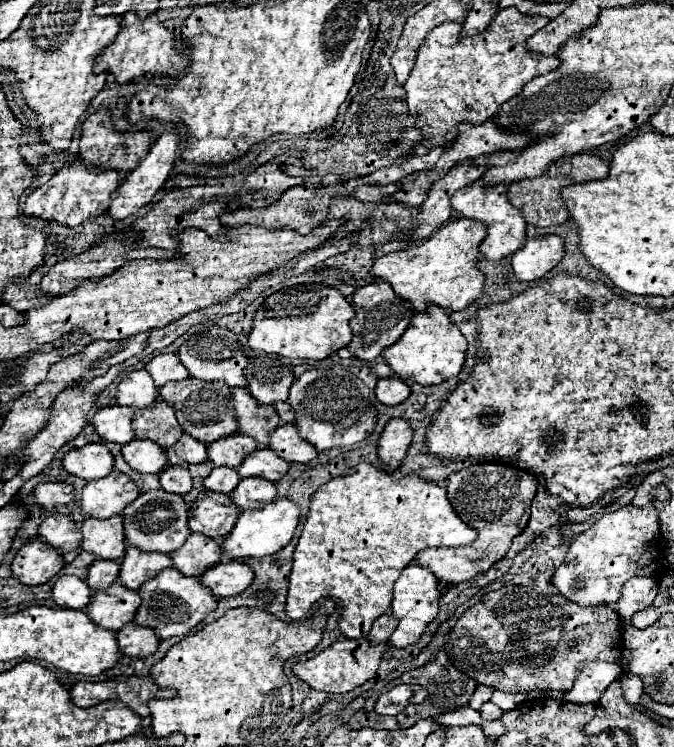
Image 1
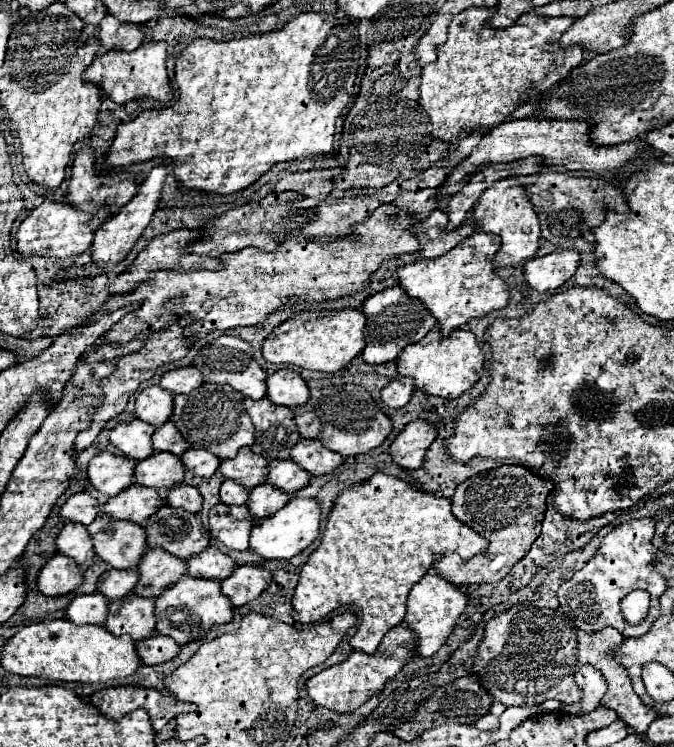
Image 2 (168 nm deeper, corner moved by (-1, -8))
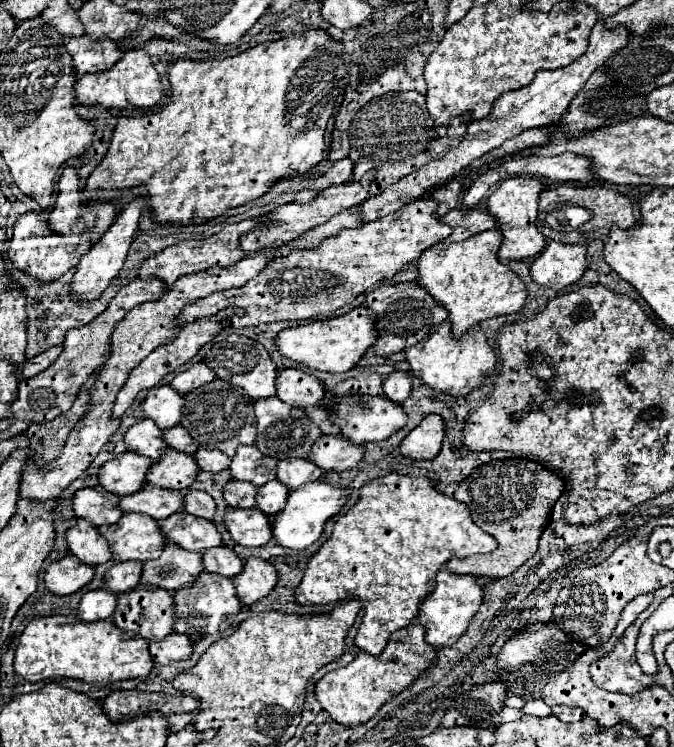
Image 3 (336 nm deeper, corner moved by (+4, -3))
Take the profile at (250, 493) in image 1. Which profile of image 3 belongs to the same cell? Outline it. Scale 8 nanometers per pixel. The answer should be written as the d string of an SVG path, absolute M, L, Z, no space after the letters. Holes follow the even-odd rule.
M273 479L259 487L259 491L255 495L255 507L259 511L263 511L265 515L275 515L285 507L287 495L289 495L289 489L283 483L279 483L277 479Z

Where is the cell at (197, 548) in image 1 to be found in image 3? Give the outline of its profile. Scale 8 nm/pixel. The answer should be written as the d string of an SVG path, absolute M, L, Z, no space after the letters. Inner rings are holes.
M213 547L203 551L203 567L209 573L219 573L223 577L235 577L243 569L243 559L239 559L229 547Z

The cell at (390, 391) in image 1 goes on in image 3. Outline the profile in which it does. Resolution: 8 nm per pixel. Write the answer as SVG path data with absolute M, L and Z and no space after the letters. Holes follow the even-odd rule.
M393 371L383 381L383 393L393 403L403 403L411 395L411 375L405 371Z

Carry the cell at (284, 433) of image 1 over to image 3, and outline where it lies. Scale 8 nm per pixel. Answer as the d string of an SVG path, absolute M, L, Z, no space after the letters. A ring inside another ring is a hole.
M321 435L309 451L309 461L317 463L317 467L321 467L325 473L353 469L361 457L363 457L363 447L353 445L343 437L339 439L339 435L337 437Z

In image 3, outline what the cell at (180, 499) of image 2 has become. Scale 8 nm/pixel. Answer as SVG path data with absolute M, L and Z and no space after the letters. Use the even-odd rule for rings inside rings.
M187 489L185 491L185 513L203 517L203 519L213 519L215 513L215 501L209 493L197 491L197 489Z

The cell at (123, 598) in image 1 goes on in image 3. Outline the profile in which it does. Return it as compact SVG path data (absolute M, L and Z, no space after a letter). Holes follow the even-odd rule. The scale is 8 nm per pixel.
M141 583L135 589L117 595L117 611L113 613L113 623L125 631L133 631L147 641L161 641L173 631L171 627L173 621L175 621L175 615L173 615L173 593L171 591Z

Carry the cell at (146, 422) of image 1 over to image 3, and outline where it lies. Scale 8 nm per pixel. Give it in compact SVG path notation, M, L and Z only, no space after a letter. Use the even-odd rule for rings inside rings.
M181 425L163 429L163 441L165 441L169 447L173 447L173 449L177 449L177 451L183 451L183 453L189 453L189 455L199 449L199 445L191 439L191 435L189 435Z

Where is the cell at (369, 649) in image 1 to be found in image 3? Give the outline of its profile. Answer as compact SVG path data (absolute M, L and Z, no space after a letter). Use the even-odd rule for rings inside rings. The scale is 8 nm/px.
M409 623L409 627L393 631L385 651L379 657L361 651L347 667L339 667L321 677L315 683L317 701L337 723L359 725L369 721L385 701L389 701L395 693L403 691L413 679L419 677L421 671L435 663L437 649L429 647L423 635L425 629L419 623Z

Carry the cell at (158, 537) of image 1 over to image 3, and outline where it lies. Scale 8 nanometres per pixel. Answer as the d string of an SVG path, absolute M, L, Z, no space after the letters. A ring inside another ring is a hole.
M183 511L161 521L161 535L165 541L171 541L187 551L205 551L221 545L221 535L211 521L187 515Z

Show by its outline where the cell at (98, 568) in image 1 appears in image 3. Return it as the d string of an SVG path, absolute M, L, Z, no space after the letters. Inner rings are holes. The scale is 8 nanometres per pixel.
M115 563L105 571L103 587L115 595L137 587L141 579L141 567L141 563Z

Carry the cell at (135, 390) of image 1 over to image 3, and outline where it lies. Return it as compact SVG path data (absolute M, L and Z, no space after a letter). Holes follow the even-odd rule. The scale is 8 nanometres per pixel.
M161 385L149 389L141 407L143 415L153 419L159 429L167 429L181 421L183 397L177 391L173 391L169 385Z

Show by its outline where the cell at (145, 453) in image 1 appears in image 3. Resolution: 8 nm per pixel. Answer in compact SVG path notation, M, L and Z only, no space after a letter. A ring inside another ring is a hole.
M167 447L153 467L149 467L147 481L165 489L187 489L195 481L197 465L187 453Z

